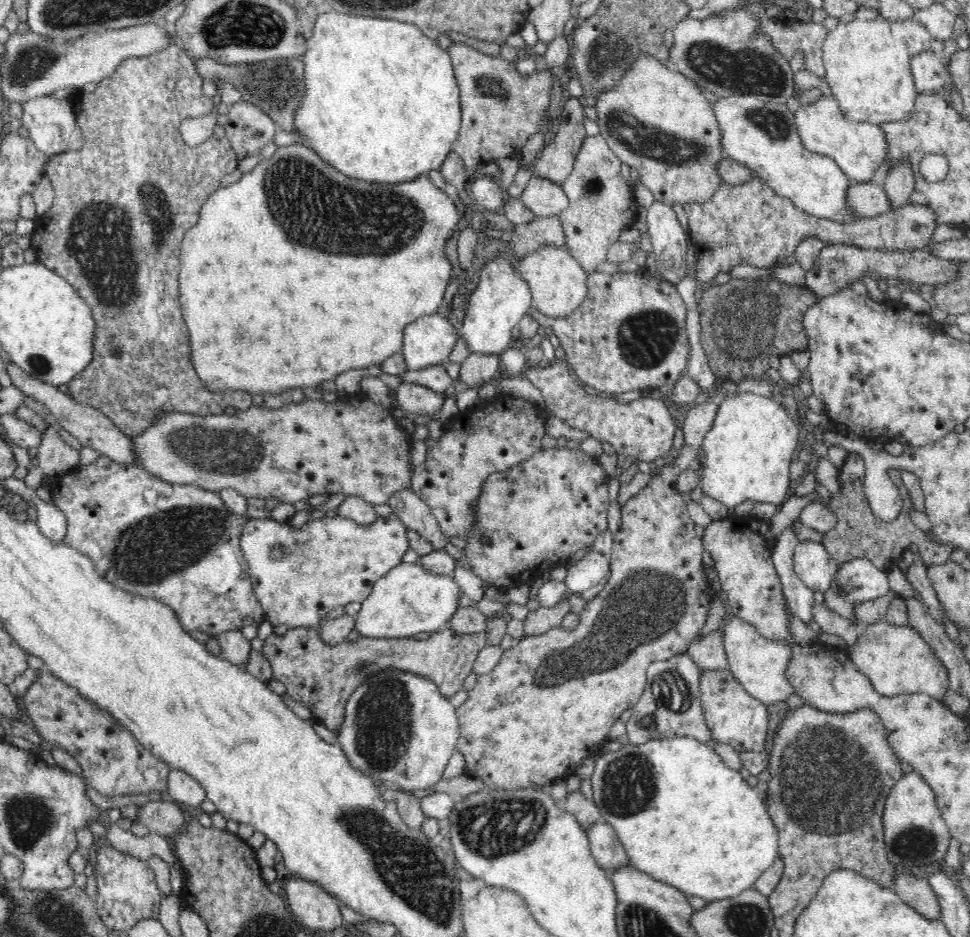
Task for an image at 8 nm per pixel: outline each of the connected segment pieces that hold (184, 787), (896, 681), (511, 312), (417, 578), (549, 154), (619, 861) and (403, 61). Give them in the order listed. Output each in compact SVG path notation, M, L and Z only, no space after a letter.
M170 768L168 773L167 790L174 802L184 802L188 806L197 806L208 797L200 783L187 772Z
M881 621L872 623L861 629L857 642L849 649L849 659L856 665L856 668L863 672L871 680L875 691L882 696L896 696L904 693L920 692L920 694L942 700L944 693L949 688L947 670L943 667L930 644L924 642L922 637L910 626L896 626Z
M501 256L485 262L484 268L477 270L480 282L477 284L476 292L471 292L466 300L466 308L459 314L462 321L459 335L462 344L464 341L472 353L500 355L514 344L511 343L513 339L510 332L532 308L531 294L523 278L516 275L509 261Z
M419 562L402 563L387 573L374 582L370 596L361 602L353 624L356 632L376 639L415 638L445 628L459 607L457 599L461 591L453 577L434 575Z
M566 96L563 107L559 130L554 140L540 150L531 168L536 177L560 186L570 177L576 155L587 135L583 123L586 115L579 100Z
M603 820L585 829L589 838L591 855L601 870L608 873L616 868L631 866L623 844L617 838L616 831Z
M328 11L317 16L313 24L314 36L308 38L304 60L304 96L294 112L294 129L301 134L302 145L311 148L326 164L336 168L346 178L356 178L362 182L374 182L382 185L398 185L412 183L421 175L431 170L439 170L452 143L456 140L457 132L461 127L460 92L454 77L452 59L448 50L442 50L435 39L424 35L414 24L400 22L394 19L372 18L370 16L355 15L354 13L340 13Z

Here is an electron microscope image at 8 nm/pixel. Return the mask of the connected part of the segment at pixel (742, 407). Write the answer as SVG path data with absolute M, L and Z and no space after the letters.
M749 391L737 393L736 395L730 395L729 397L722 397L720 400L718 400L717 413L713 418L712 428L706 433L701 446L701 450L705 453L706 456L706 465L705 469L703 470L702 480L700 482L703 494L710 496L710 498L714 498L714 500L718 500L718 502L722 502L724 506L727 506L729 510L728 515L735 515L734 507L742 504L744 500L752 500L754 503L770 502L770 504L774 503L780 507L780 505L786 500L791 492L791 479L789 476L790 466L792 462L794 462L792 460L792 454L794 451L798 451L800 448L802 448L798 446L799 442L802 441L798 427L799 425L797 424L795 417L792 414L786 414L784 411L784 406L776 398L756 395Z

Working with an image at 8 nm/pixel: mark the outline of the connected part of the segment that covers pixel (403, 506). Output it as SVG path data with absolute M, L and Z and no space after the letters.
M412 487L390 496L387 504L391 506L393 516L402 521L407 529L414 530L422 536L436 551L445 550L448 538L442 533L428 506L417 498Z

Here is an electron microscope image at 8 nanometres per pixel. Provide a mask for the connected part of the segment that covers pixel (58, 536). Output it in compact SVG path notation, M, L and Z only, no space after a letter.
M24 490L24 498L32 500L32 504L36 507L38 517L36 518L36 527L46 536L48 541L62 542L66 538L66 526L68 521L62 514L62 511L51 502L43 501L38 495L34 496L32 490Z

